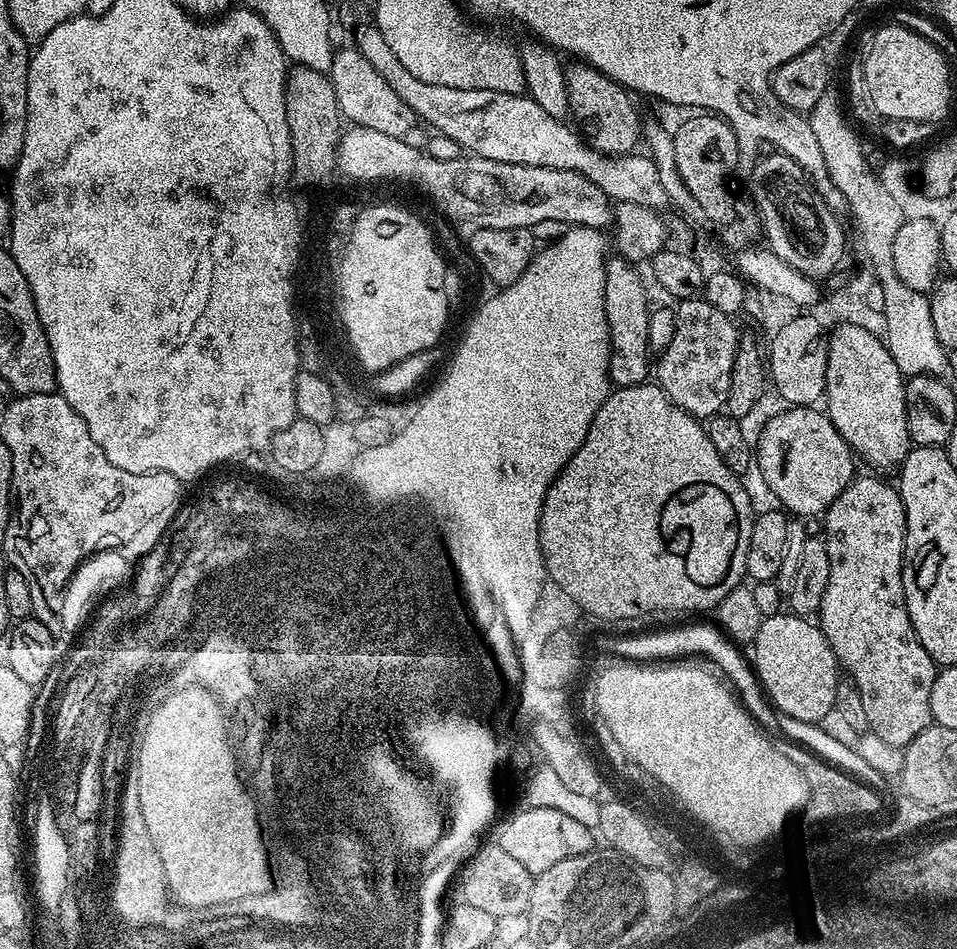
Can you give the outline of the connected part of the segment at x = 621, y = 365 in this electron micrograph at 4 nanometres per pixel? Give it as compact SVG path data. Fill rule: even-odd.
M623 258L609 259L606 264L604 309L608 323L608 379L616 388L629 388L645 383L648 376L648 331L652 308L648 304L648 288L635 272L633 265Z

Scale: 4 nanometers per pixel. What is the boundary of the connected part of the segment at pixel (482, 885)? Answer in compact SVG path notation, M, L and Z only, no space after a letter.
M495 842L481 843L459 871L458 886L464 895L465 905L474 910L482 910L497 918L503 916L524 916L530 906L530 890L534 874L522 866L511 854L506 854L502 846Z

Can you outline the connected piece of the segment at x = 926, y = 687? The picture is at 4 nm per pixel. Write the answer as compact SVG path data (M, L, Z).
M857 475L846 490L834 498L827 512L823 513L823 520L830 578L824 600L820 603L818 627L837 661L848 667L847 675L860 692L864 712L872 712L879 734L891 744L906 746L929 727L932 720L932 683L936 680L938 668L916 636L904 604L904 536L908 533L904 503L893 485L891 488L872 476Z

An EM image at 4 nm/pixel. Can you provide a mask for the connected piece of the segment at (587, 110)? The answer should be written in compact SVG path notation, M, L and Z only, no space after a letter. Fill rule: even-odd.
M572 62L564 73L568 87L568 106L571 115L585 124L582 136L594 150L608 156L635 153L642 140L642 121L636 113L636 104L628 89L614 82L597 68L583 62Z

